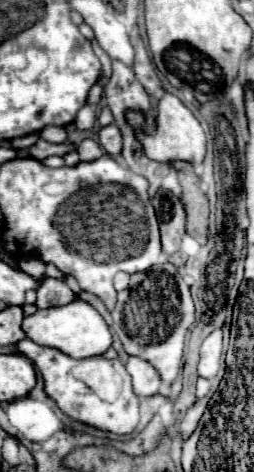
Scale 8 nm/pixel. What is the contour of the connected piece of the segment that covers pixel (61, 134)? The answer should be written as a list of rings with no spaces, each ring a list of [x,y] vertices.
[[[49,125],[45,127],[41,133],[39,133],[41,139],[49,141],[49,143],[65,143],[67,139],[67,131],[63,127],[55,127],[55,125]]]

